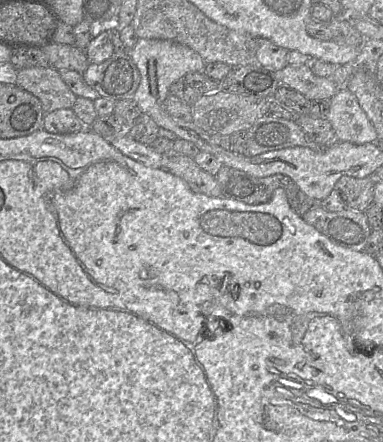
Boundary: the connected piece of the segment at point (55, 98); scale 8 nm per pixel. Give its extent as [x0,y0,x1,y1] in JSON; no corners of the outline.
[16,67,77,114]

